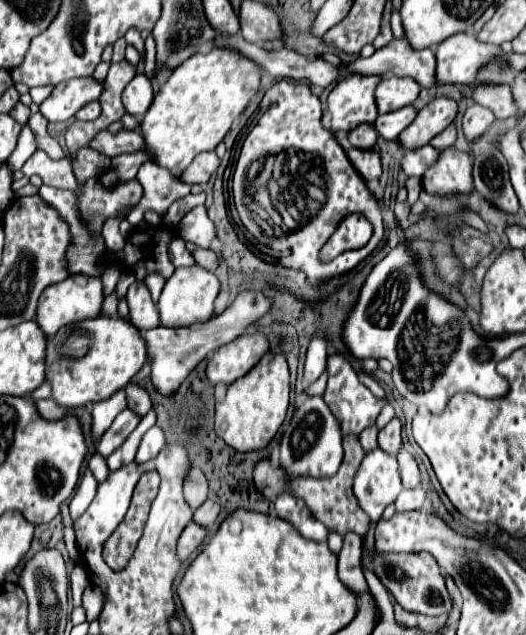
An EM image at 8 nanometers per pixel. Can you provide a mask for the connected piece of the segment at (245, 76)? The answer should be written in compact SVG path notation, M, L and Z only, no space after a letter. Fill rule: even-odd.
M210 49L208 53L196 53L172 71L160 87L160 93L154 97L150 111L144 115L140 133L146 139L146 151L118 155L112 159L110 169L116 171L118 181L124 183L136 177L138 167L144 161L152 161L170 169L178 179L198 153L216 149L216 145L230 131L234 119L246 109L258 89L258 65L248 61L248 57L236 49Z

